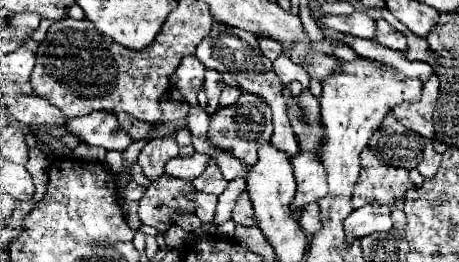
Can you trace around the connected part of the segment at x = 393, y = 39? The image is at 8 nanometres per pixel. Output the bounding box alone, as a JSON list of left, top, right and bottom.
[376,18,408,52]

